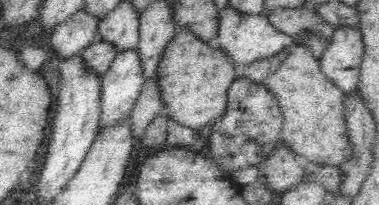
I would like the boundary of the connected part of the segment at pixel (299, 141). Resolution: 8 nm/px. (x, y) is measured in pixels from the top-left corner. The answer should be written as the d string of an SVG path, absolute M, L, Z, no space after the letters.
M291 45L279 69L263 81L279 100L283 116L280 140L289 146L303 162L340 165L351 159L349 136L345 127L344 92L321 73L320 58L315 58L309 47Z

